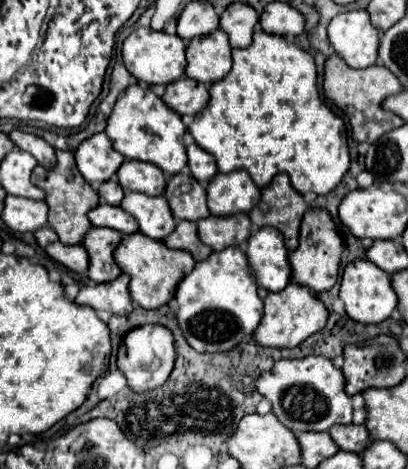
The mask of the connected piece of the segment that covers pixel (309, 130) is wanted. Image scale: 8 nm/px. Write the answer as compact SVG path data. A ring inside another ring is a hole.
M256 29L254 41L248 47L232 49L232 61L234 65L230 73L224 79L212 83L208 105L188 127L194 141L204 151L214 155L220 173L244 169L260 189L266 187L276 173L288 173L292 187L302 195L308 191L318 195L332 191L350 165L346 125L344 119L336 115L320 97L312 55L288 43L284 37Z

